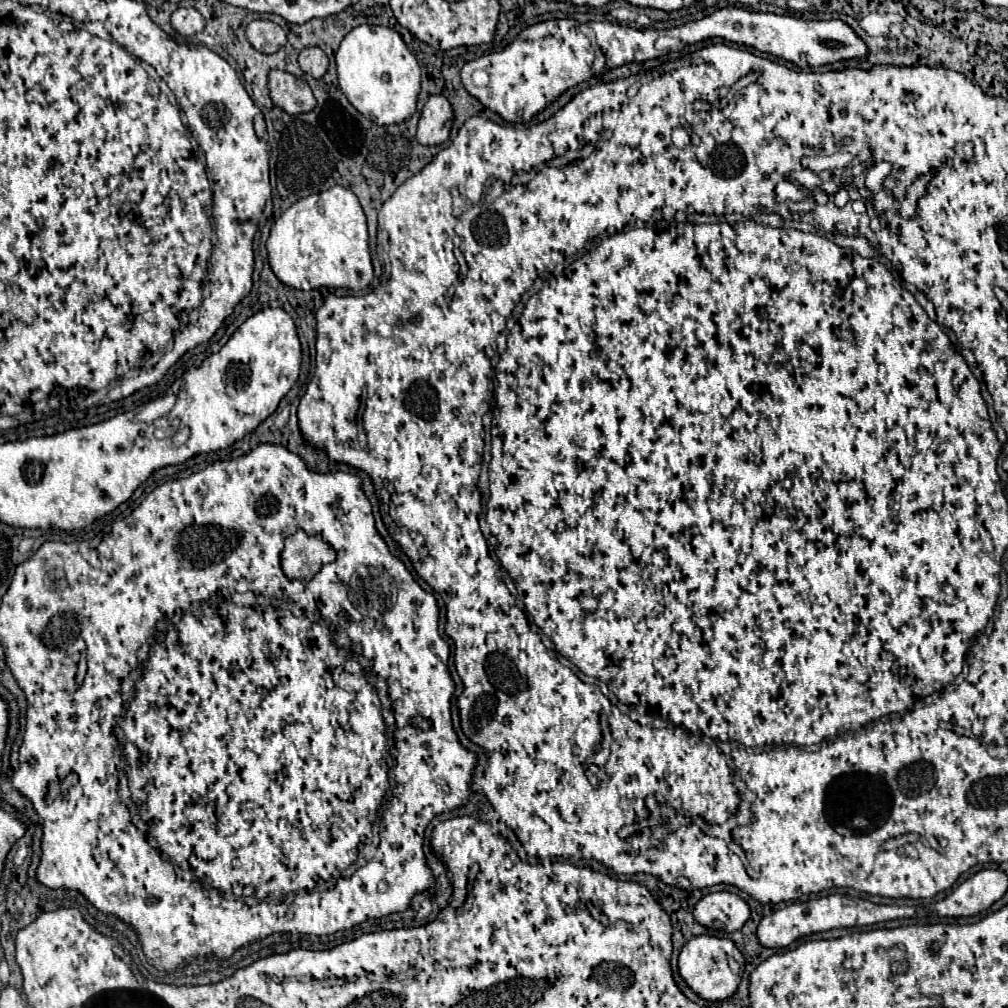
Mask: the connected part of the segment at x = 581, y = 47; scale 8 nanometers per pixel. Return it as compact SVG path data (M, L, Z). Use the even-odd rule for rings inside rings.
M550 19L536 25L526 27L518 33L518 37L506 45L498 53L490 53L484 57L478 57L462 67L462 85L470 95L474 95L484 107L490 111L496 111L504 121L518 123L518 121L530 121L538 111L542 111L550 101L560 97L568 87L582 83L592 77L590 67L594 61L594 49L598 47L606 57L606 67L618 67L628 61L646 61L660 57L662 51L656 49L656 39L660 37L660 31L656 29L630 29L614 23L570 23L570 19Z

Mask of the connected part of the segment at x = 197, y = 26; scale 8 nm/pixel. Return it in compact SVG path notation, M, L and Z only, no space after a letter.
M178 7L172 13L172 27L180 35L194 35L204 29L204 17L194 7Z

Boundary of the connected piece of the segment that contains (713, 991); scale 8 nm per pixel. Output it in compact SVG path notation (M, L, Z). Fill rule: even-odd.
M714 935L692 937L682 947L680 957L678 957L678 967L680 967L682 979L692 987L694 993L698 993L706 1001L722 1001L722 999L732 997L736 993L740 981L742 981L744 965L746 965L746 959L740 953L740 949L734 945L734 941L722 939L722 937L714 937ZM730 961L738 963L738 967L740 967L738 973L734 973L730 969Z

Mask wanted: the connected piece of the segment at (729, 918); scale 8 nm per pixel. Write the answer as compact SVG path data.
M716 891L704 895L696 907L694 907L694 917L698 923L702 923L708 929L716 931L738 931L750 917L750 907L748 903L730 891Z

